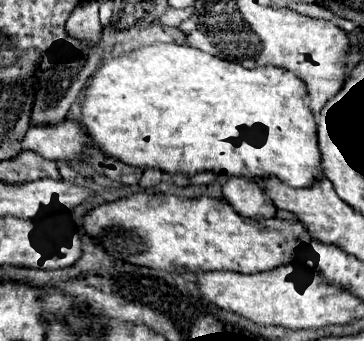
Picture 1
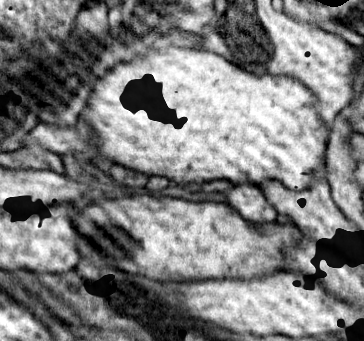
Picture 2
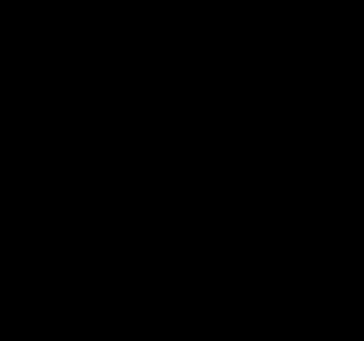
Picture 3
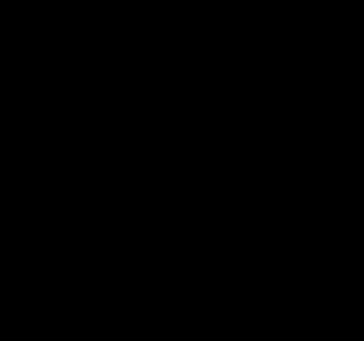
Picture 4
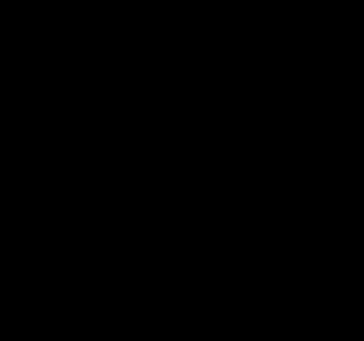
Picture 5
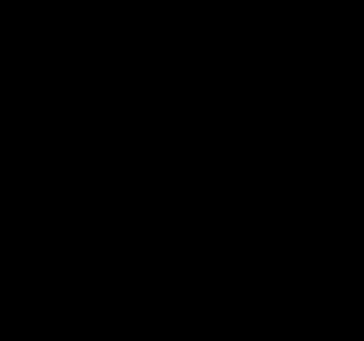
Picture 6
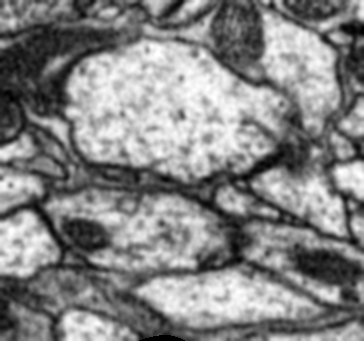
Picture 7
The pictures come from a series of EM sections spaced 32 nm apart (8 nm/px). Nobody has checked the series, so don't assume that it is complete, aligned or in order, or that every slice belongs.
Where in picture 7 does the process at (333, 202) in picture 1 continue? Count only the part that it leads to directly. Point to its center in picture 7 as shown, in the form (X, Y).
(306, 193)

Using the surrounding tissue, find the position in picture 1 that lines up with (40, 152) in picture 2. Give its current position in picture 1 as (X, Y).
(34, 160)

